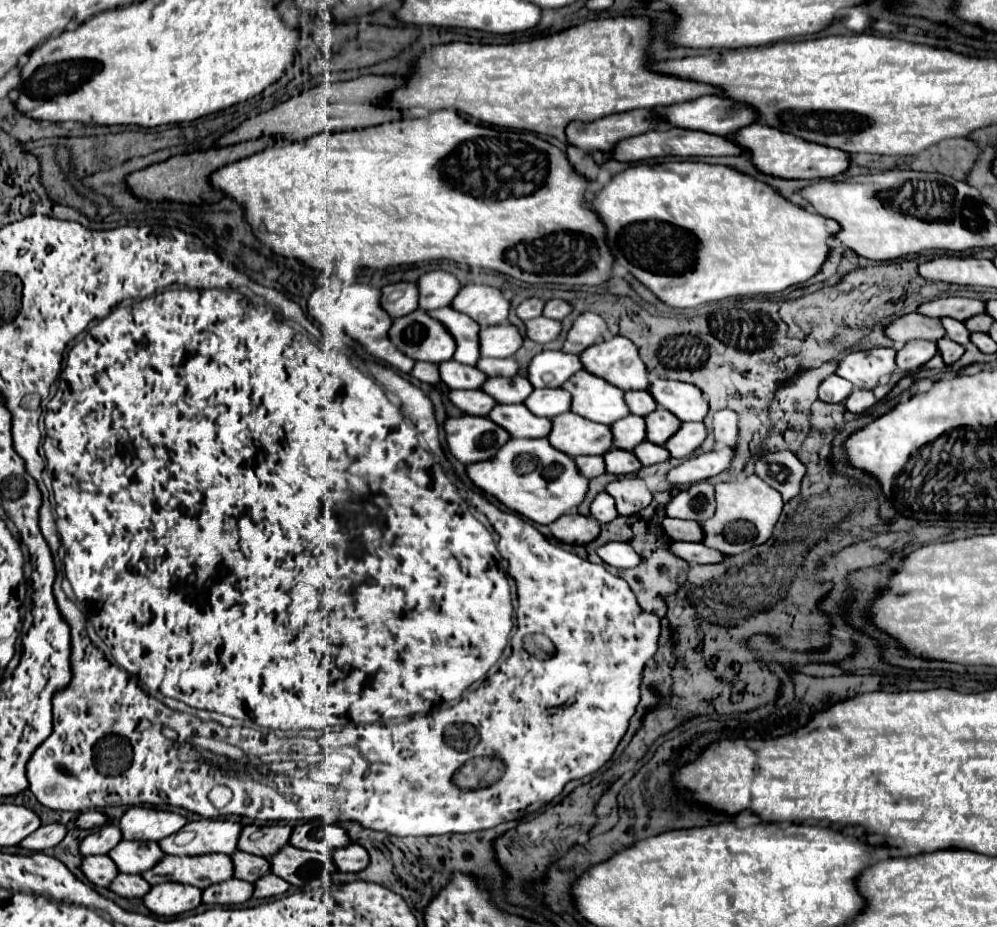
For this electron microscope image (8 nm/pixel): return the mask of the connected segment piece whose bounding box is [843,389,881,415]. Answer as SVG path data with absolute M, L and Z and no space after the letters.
M871 389L871 391L853 391L847 399L845 399L845 407L851 411L851 413L863 413L865 409L869 409L869 407L873 407L877 401L879 401L881 397L877 397L877 393L875 393L875 389Z

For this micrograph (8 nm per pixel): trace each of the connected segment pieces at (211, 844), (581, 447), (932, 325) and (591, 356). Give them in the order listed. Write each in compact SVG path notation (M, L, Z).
M199 819L187 823L181 831L193 831L195 837L187 845L177 845L175 835L161 839L159 845L167 855L207 855L207 853L231 855L237 849L241 825L223 819Z
M571 411L553 417L551 425L549 443L569 457L605 455L611 449L611 429L607 425L577 417Z
M909 313L903 315L887 325L883 325L883 335L893 341L893 347L899 349L911 339L925 339L925 341L939 341L945 337L941 333L941 323L939 319L933 317L921 317L919 313Z
M621 335L589 345L579 359L587 373L601 377L623 391L649 387L647 369L637 353L637 347Z

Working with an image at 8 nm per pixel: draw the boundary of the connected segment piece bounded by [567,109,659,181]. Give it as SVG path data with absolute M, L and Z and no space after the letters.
M635 109L635 111L625 111L625 113L615 113L615 115L607 115L603 119L591 121L591 123L579 123L573 121L567 125L567 139L569 139L569 161L575 165L575 169L579 169L581 173L587 175L589 181L597 181L597 165L595 161L589 157L589 151L603 151L609 153L617 141L627 139L627 137L635 137L637 133L645 133L645 131L637 131L637 129L651 129L657 127L659 121L651 115L651 111L647 109Z

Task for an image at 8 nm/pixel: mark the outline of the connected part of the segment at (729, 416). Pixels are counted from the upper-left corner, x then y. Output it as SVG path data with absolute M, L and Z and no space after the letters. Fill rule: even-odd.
M723 409L713 415L713 433L715 433L715 441L719 445L725 445L725 447L735 445L737 431L739 431L737 429L737 413Z

